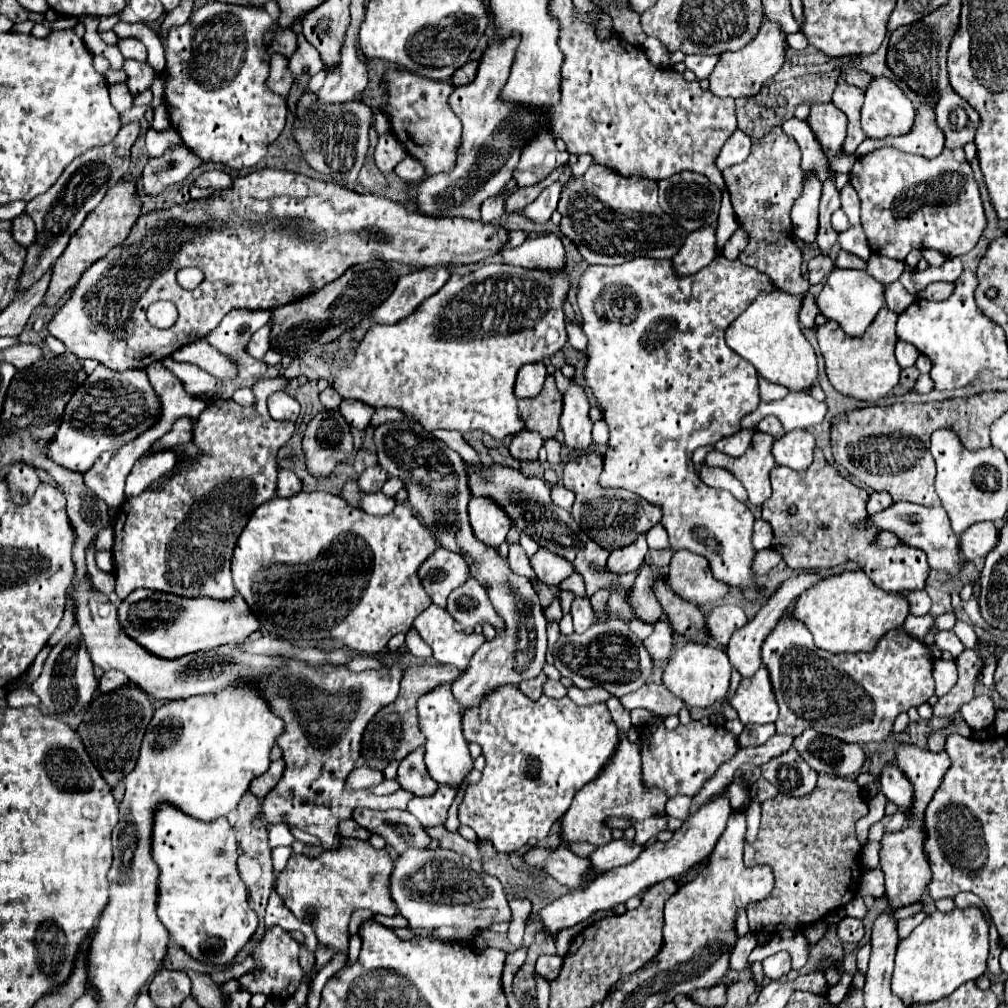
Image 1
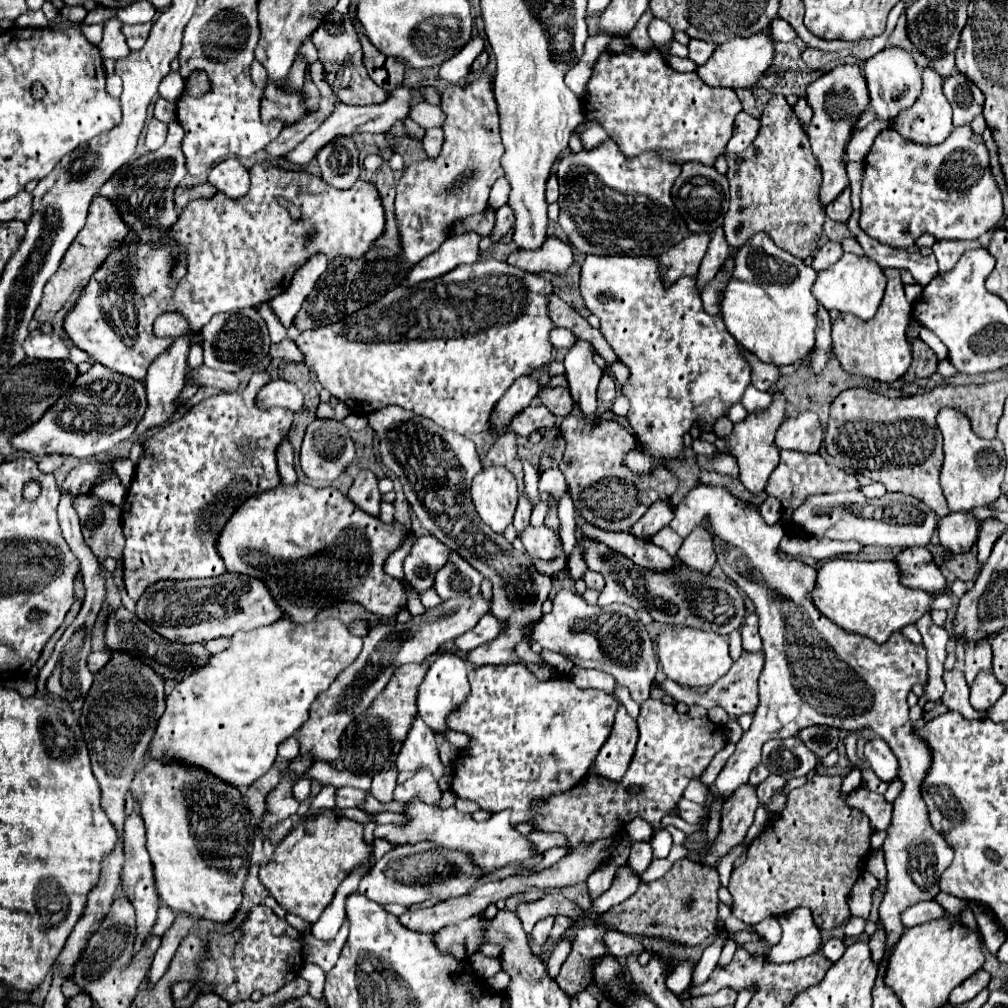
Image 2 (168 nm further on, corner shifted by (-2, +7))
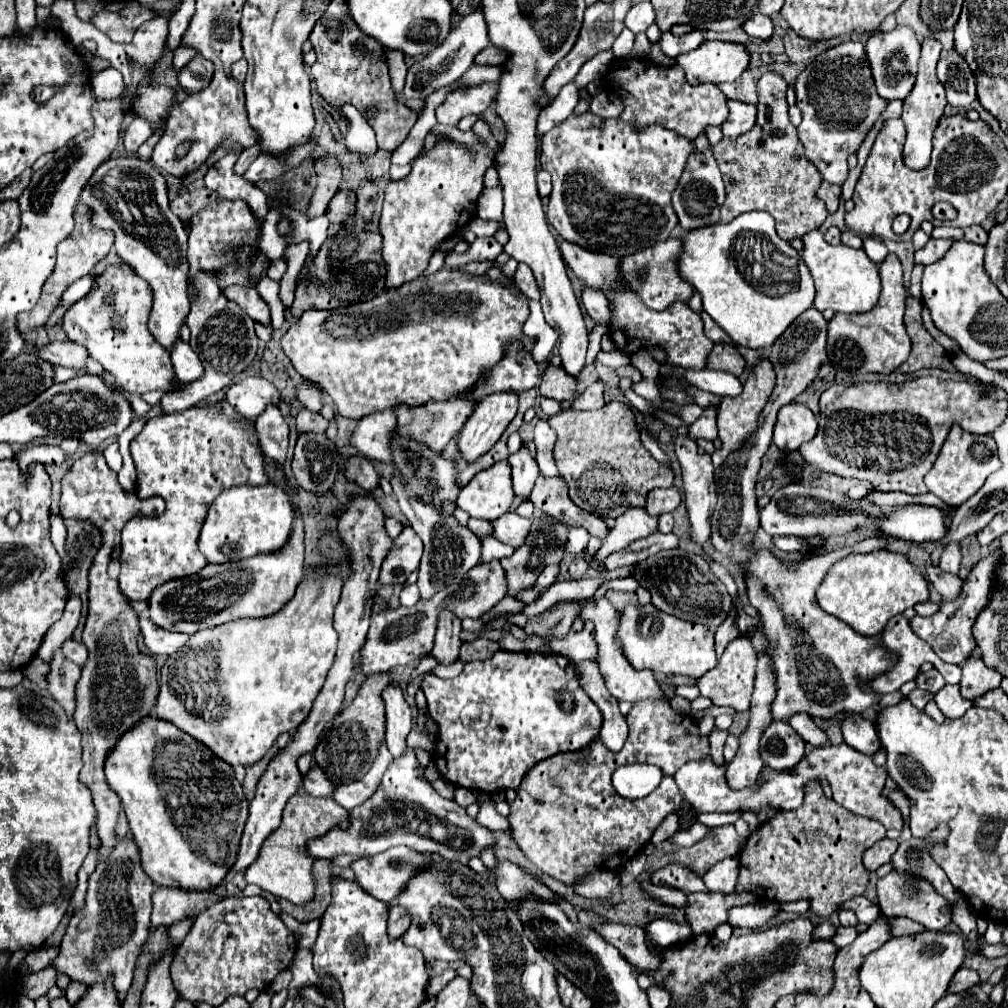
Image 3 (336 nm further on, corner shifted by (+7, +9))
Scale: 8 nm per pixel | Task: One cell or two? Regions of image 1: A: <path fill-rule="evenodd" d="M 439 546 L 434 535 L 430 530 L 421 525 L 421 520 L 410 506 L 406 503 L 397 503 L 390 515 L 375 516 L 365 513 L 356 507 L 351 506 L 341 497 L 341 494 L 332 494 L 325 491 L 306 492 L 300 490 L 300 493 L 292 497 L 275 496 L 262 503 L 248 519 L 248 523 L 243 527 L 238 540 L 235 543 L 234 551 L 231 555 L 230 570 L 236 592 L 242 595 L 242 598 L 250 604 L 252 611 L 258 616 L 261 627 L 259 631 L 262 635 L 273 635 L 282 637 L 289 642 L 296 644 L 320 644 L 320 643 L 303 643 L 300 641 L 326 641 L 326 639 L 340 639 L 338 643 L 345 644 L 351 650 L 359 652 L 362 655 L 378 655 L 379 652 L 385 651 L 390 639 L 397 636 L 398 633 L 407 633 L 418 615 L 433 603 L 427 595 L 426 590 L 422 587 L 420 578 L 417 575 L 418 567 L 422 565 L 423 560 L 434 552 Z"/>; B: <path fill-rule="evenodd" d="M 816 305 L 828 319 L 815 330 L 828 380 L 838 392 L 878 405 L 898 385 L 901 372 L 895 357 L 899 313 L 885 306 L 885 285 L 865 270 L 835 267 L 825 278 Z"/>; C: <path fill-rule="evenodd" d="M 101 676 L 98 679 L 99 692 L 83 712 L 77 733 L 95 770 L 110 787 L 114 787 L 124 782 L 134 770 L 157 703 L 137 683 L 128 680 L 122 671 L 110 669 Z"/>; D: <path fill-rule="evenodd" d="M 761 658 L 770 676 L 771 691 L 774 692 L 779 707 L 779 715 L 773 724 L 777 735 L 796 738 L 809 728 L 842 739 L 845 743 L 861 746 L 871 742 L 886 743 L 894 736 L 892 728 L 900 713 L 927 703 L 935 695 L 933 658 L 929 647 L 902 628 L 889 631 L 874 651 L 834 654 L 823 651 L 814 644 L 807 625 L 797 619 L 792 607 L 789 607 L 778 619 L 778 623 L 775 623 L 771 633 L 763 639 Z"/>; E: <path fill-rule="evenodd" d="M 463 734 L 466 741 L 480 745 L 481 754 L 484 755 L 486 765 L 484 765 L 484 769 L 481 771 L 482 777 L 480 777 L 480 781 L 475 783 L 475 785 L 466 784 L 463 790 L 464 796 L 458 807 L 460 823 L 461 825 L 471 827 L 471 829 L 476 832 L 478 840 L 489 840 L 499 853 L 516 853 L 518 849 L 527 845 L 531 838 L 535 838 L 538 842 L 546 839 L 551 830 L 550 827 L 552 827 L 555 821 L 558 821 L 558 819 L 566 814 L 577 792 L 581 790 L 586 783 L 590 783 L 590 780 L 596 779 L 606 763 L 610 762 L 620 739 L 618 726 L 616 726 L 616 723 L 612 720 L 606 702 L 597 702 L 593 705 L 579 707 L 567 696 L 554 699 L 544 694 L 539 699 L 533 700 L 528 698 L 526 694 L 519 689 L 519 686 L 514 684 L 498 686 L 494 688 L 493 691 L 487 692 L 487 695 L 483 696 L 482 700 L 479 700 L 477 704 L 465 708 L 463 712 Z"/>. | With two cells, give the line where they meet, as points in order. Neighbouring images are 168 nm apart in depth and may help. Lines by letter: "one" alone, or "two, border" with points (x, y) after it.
A: one
B: two, border (884, 305), (875, 314), (871, 323), (860, 336), (850, 336), (833, 319), (828, 320)
C: two, border (130, 681), (109, 691), (99, 692)
D: one
E: one

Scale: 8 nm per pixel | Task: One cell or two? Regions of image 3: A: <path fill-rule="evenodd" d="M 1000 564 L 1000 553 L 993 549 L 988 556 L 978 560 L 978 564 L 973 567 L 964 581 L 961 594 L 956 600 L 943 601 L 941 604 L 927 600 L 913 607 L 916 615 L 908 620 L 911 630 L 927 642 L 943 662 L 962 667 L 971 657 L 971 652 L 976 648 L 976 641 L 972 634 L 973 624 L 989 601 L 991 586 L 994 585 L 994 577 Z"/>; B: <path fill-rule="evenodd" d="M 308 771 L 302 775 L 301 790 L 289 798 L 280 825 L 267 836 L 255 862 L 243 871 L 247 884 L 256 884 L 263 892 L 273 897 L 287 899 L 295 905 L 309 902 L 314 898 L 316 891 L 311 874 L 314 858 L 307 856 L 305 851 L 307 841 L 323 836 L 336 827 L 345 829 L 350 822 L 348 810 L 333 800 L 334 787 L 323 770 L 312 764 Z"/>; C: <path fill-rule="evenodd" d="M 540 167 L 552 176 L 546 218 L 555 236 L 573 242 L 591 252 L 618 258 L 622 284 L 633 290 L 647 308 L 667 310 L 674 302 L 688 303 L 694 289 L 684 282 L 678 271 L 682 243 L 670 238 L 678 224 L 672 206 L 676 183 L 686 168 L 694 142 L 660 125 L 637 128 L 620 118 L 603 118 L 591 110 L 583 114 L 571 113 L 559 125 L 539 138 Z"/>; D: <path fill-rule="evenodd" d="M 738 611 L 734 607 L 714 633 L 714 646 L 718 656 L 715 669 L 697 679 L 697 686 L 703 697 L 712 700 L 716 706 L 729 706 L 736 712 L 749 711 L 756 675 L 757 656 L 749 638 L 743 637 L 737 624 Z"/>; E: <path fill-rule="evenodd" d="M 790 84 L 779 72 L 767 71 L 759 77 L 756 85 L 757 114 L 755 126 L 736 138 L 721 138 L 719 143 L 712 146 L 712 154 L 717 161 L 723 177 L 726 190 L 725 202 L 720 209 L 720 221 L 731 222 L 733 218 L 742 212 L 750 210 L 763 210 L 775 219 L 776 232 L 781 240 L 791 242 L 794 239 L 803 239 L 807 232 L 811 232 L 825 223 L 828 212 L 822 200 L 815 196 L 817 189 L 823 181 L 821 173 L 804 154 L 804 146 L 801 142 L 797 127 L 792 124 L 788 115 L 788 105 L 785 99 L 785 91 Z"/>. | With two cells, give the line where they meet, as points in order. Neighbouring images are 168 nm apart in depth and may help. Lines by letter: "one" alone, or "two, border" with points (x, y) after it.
A: two, border (940, 604), (936, 612), (931, 615), (916, 615)
B: two, border (301, 790), (303, 789), (315, 796), (331, 797)
C: two, border (669, 238), (629, 255), (623, 255), (618, 259)
D: two, border (741, 634), (724, 648), (720, 657)
E: one

